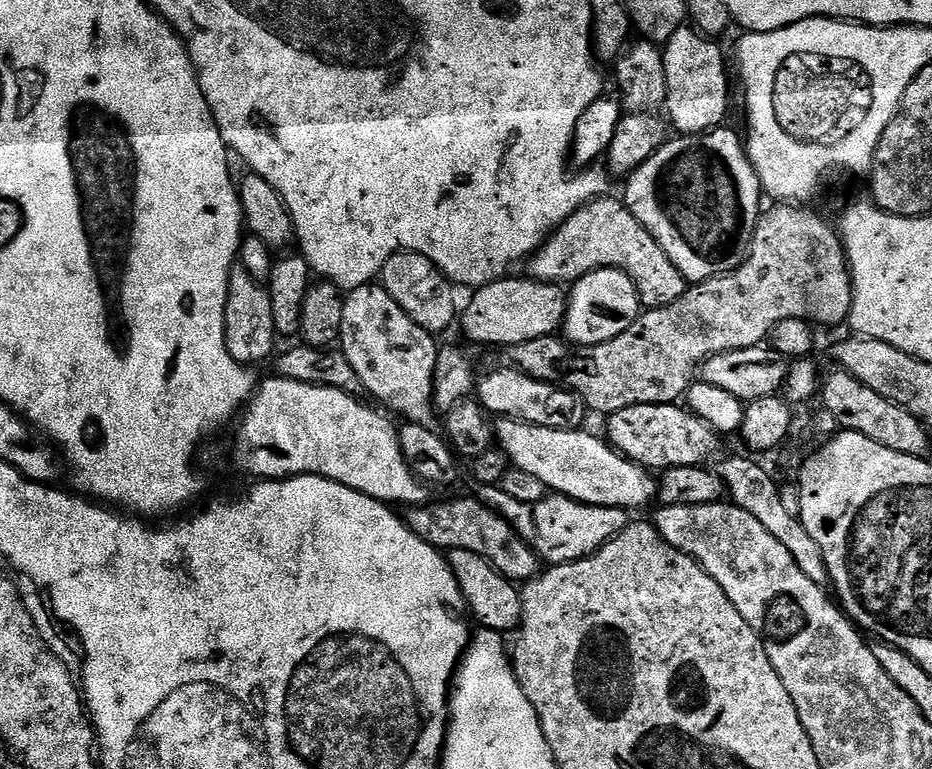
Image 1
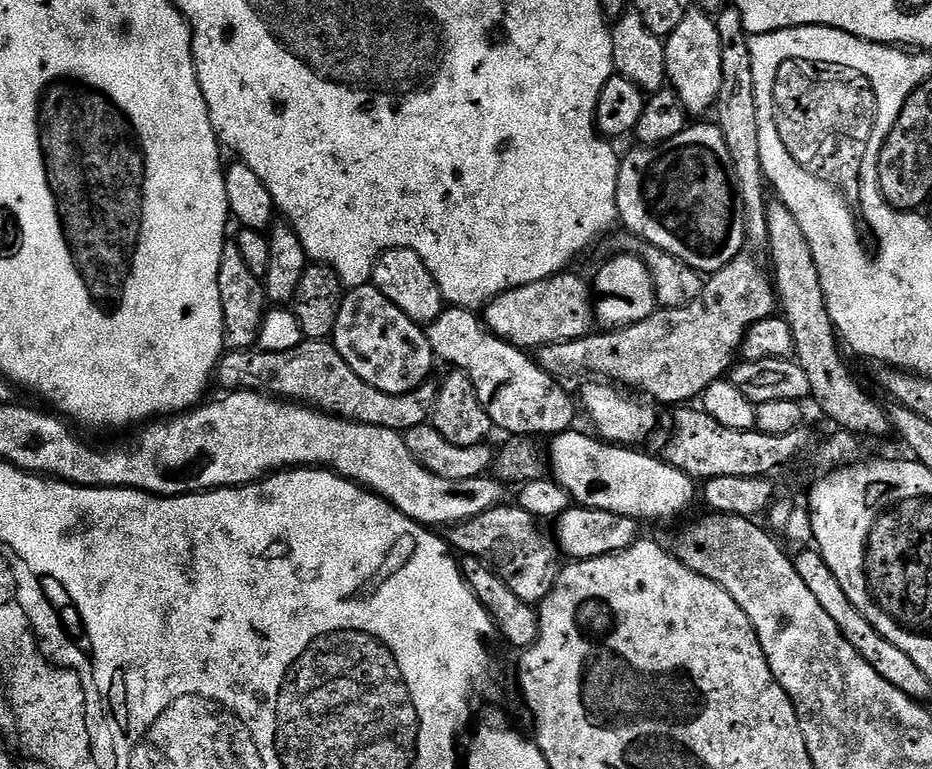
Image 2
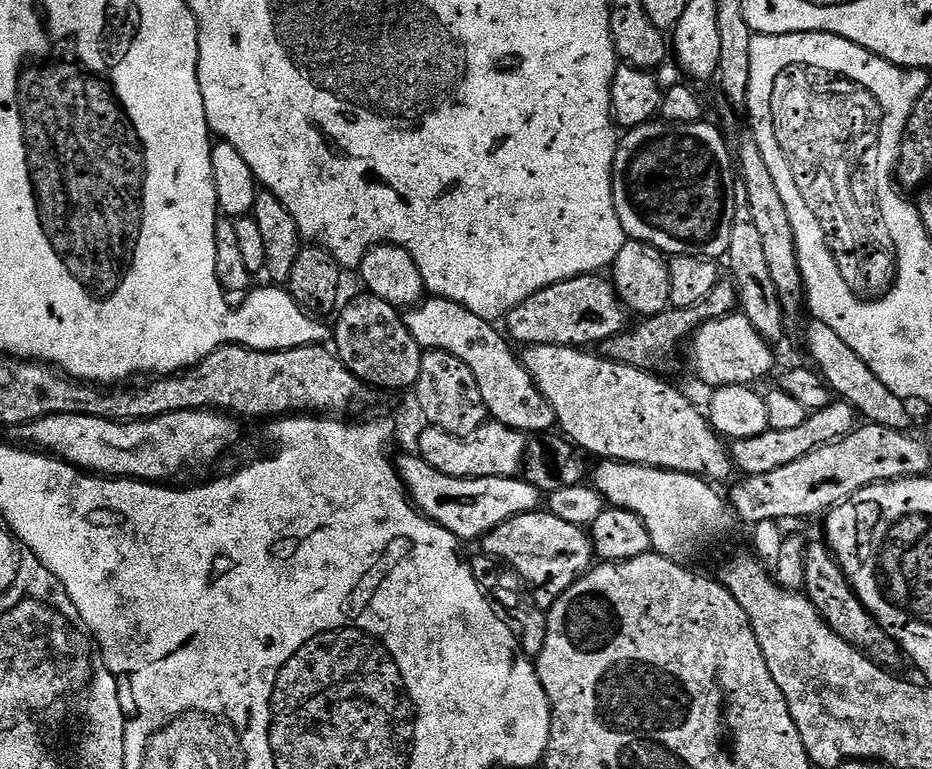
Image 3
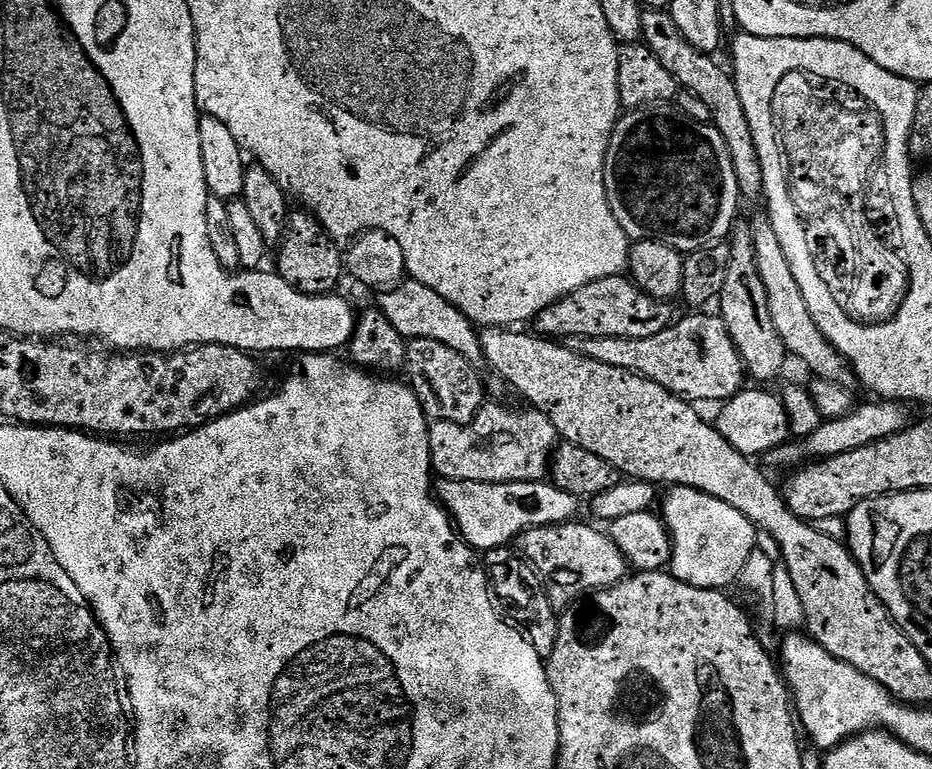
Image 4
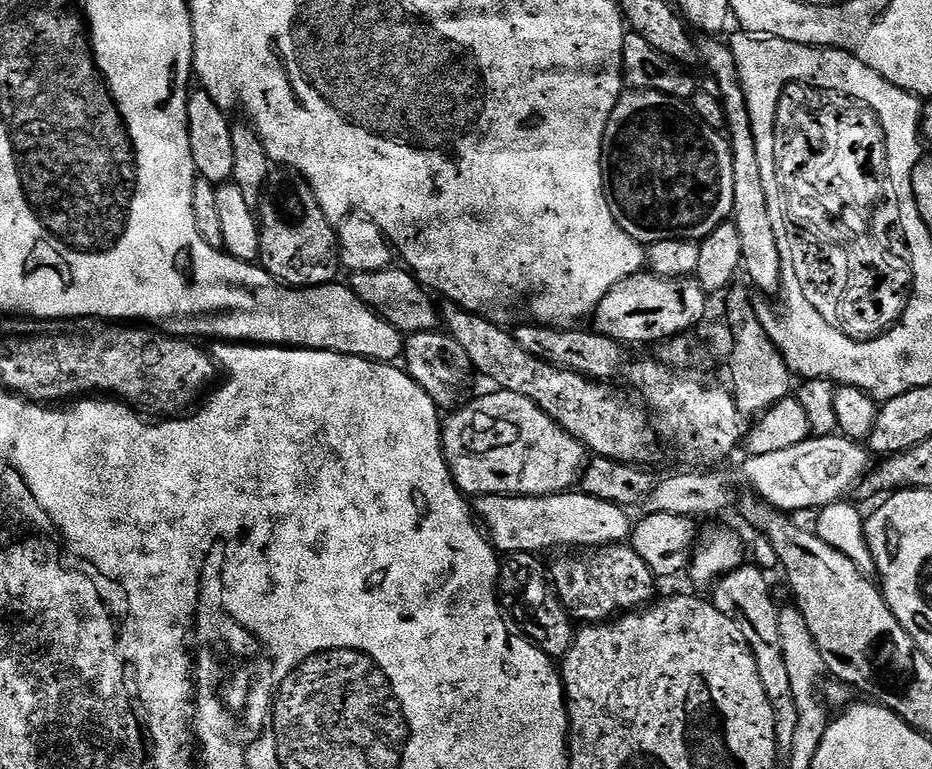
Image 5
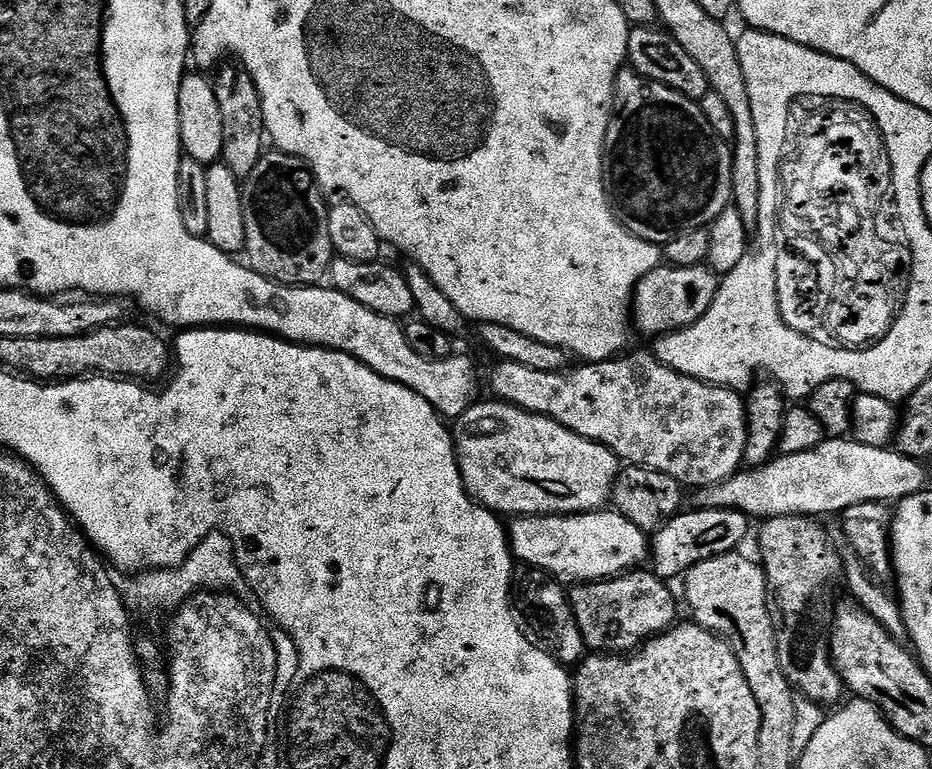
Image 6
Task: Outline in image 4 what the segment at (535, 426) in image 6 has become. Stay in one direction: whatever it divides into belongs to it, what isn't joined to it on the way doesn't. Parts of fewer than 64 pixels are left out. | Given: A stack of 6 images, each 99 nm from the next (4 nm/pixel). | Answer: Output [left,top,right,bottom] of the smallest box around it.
[428,403,558,482]

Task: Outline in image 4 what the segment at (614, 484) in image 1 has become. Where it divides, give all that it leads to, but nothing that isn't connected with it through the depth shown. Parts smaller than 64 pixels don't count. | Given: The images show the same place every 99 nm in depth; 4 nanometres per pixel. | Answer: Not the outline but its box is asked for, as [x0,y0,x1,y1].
[662,487,758,590]

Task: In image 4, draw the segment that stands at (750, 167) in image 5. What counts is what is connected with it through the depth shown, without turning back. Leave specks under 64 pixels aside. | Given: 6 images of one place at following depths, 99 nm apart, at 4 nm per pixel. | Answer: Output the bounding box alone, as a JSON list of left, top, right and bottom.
[750,216,858,390]

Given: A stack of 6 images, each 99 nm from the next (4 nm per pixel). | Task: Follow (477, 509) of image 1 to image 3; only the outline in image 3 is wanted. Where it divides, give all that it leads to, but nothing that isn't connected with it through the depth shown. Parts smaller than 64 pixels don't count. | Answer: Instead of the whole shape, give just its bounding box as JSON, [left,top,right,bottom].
[483,510,594,601]

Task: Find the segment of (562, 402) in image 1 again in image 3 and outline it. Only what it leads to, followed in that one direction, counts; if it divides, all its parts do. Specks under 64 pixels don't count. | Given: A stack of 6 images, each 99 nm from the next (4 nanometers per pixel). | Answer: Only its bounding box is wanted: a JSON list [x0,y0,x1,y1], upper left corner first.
[403,298,557,434]

